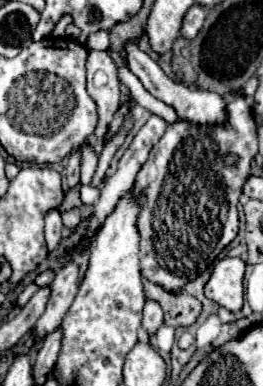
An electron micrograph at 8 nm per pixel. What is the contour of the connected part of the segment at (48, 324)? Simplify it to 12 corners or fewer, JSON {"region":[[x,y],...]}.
{"region":[[70,260],[56,272],[46,312],[36,336],[62,324],[78,294],[78,264]]}

